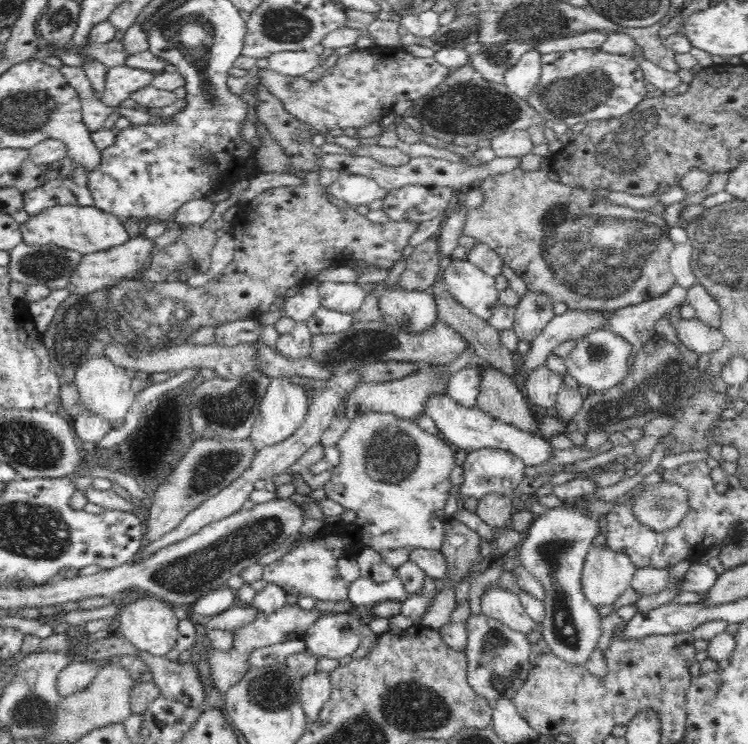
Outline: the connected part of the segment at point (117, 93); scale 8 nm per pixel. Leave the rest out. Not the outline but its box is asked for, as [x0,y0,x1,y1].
[101,64,155,107]

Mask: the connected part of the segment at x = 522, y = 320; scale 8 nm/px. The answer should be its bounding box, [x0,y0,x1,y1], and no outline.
[513,291,553,341]

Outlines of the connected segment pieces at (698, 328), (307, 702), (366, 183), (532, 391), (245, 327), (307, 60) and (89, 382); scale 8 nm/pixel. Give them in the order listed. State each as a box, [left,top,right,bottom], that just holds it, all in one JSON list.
[[675,318,724,354],[300,672,331,724],[327,173,389,206],[524,365,562,413],[214,319,263,346],[268,51,320,77],[73,356,136,426]]

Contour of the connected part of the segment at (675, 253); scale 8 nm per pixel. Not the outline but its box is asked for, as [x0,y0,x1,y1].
[668,226,697,291]

